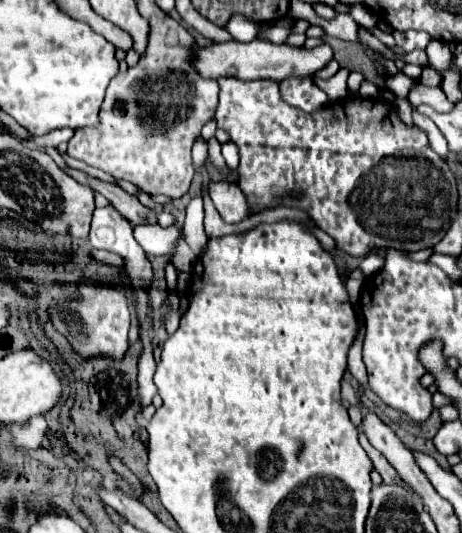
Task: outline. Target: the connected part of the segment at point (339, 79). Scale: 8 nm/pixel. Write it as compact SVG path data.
M340 68L338 72L328 80L323 80L318 77L312 77L313 83L320 89L324 90L328 95L329 102L340 101L347 97L347 79L349 70Z

